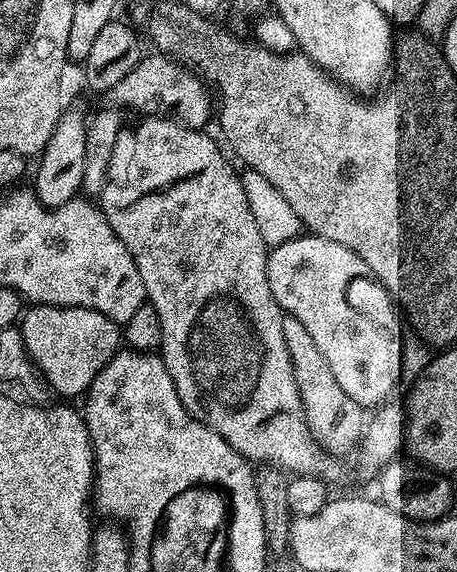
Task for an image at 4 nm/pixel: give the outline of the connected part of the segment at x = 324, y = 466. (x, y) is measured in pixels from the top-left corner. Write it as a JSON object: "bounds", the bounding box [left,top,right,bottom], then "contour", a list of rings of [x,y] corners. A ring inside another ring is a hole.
{"bounds":[99,117,341,483],"contour":[[[145,117],[138,121],[141,122],[134,129],[126,128],[117,136],[115,147],[111,151],[105,185],[99,194],[99,208],[111,231],[115,231],[123,247],[131,251],[131,259],[135,259],[135,267],[139,267],[139,276],[143,279],[147,301],[158,312],[159,325],[162,327],[159,356],[175,383],[175,391],[179,391],[183,407],[187,407],[187,411],[195,419],[211,427],[211,431],[227,439],[227,443],[231,443],[231,447],[235,447],[235,451],[239,451],[239,455],[243,455],[246,461],[258,466],[275,465],[289,475],[317,477],[323,482],[334,483],[341,477],[341,465],[337,462],[340,460],[324,452],[309,434],[299,387],[295,387],[293,360],[291,355],[287,355],[287,339],[283,339],[283,314],[271,295],[271,287],[267,287],[269,249],[263,243],[263,235],[259,235],[259,226],[255,224],[255,215],[251,215],[251,207],[247,207],[247,195],[241,186],[240,176],[236,172],[233,174],[232,167],[221,154],[222,146],[217,146],[208,137],[208,132],[189,129],[167,117]]]}

